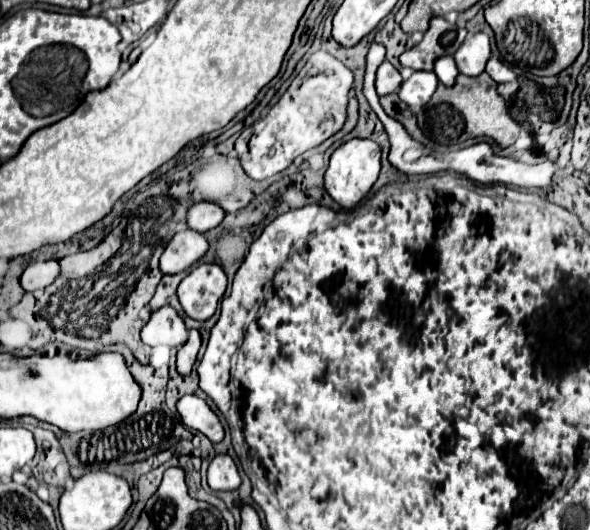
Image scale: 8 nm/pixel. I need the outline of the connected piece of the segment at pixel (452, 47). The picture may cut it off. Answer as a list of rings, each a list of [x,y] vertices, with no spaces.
[[[431,18],[429,30],[423,40],[415,44],[409,52],[401,54],[401,66],[409,66],[413,70],[433,70],[433,62],[439,56],[455,54],[465,40],[467,30],[457,24],[449,24],[445,18]]]

